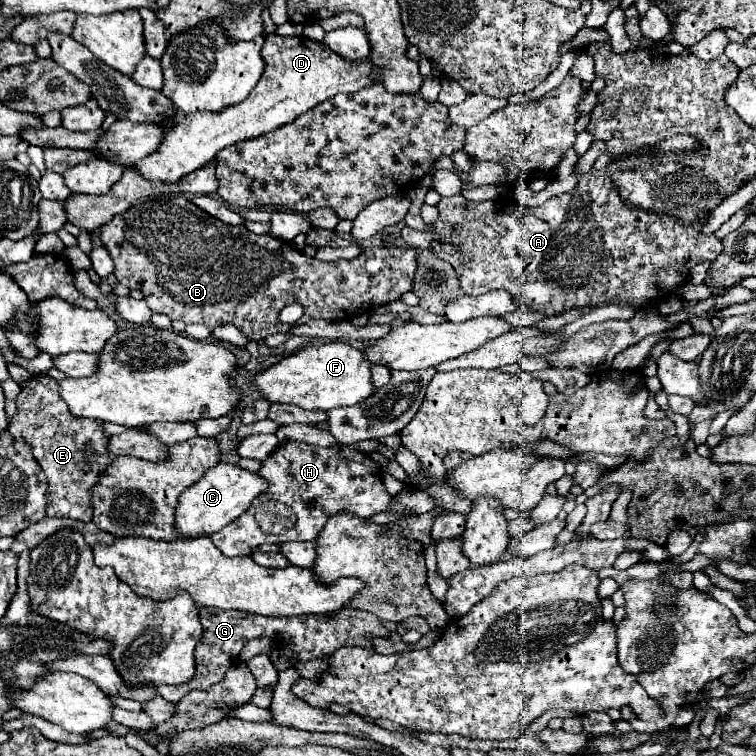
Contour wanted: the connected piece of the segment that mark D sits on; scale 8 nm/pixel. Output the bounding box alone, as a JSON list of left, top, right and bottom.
[135,33,373,181]

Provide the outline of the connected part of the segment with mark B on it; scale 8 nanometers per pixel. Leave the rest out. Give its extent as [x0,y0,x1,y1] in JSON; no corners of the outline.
[97,195,417,341]

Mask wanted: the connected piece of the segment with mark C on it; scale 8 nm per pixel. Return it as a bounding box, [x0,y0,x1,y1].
[177,463,267,537]

